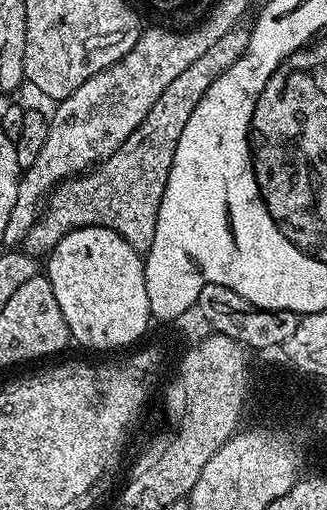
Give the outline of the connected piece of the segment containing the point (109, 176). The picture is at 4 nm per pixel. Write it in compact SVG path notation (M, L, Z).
M237 28L226 32L218 44L214 44L181 72L158 96L154 108L130 132L130 136L117 150L95 168L67 178L53 189L39 211L36 223L26 232L22 243L25 254L40 260L52 253L52 249L70 232L87 226L101 226L118 232L133 248L146 252L154 240L154 228L158 228L158 210L166 192L166 180L170 180L170 168L174 164L174 148L182 137L182 128L190 120L190 112L198 108L198 100L206 96L206 88L242 56L248 47L249 31Z

